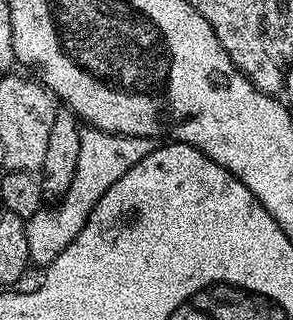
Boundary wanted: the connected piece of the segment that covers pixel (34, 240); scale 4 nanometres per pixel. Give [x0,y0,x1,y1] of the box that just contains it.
[27,126,159,269]

